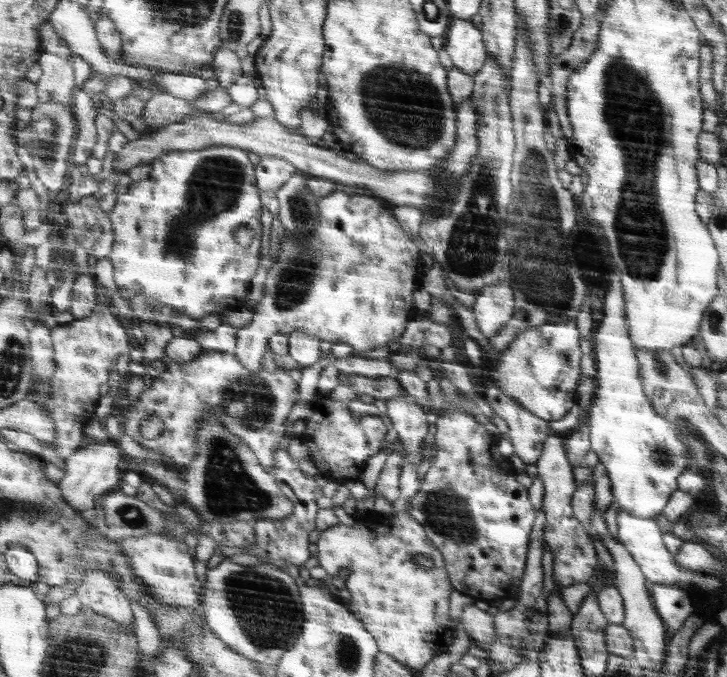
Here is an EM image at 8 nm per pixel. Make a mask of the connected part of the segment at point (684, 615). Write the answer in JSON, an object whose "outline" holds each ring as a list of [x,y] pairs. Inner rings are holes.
{"outline":[[[652,584],[651,594],[657,603],[658,614],[670,626],[671,634],[676,633],[694,610],[693,594],[686,594],[680,587],[660,584]]]}

